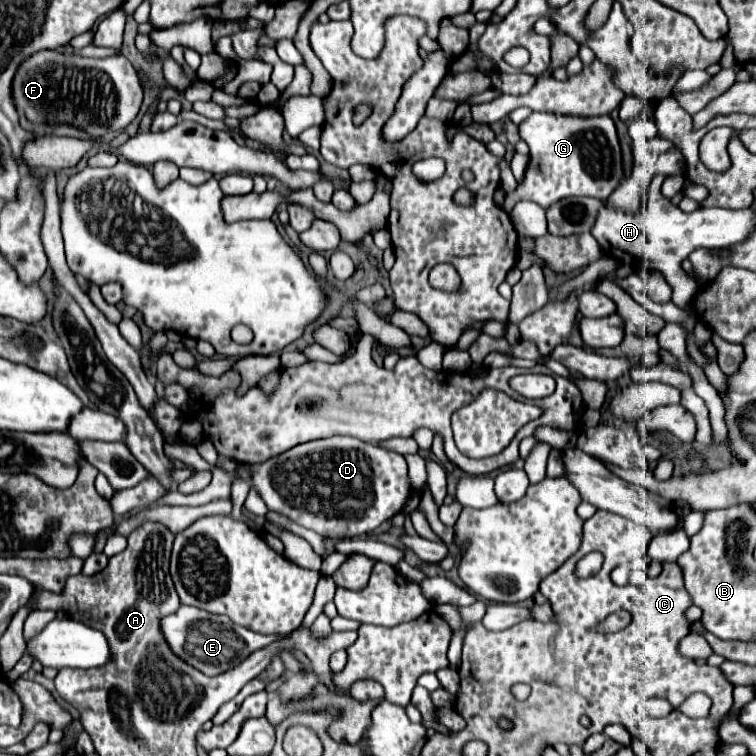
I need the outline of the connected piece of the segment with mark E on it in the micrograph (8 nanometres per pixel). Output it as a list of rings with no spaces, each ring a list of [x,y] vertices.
[[[181,605],[181,608],[175,614],[165,616],[161,620],[161,630],[163,630],[169,646],[173,648],[173,652],[179,658],[183,658],[183,650],[185,650],[183,660],[187,664],[193,664],[197,670],[201,670],[207,676],[217,676],[217,674],[237,666],[239,662],[243,662],[251,652],[255,652],[259,648],[265,648],[273,640],[287,638],[287,636],[263,636],[263,634],[251,632],[251,630],[231,622],[229,616],[211,614],[195,606],[187,605]]]

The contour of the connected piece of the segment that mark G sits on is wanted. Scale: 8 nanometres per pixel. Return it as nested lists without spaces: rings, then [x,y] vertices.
[[[533,112],[525,122],[519,124],[519,138],[527,142],[531,160],[525,178],[513,192],[505,194],[505,212],[511,212],[519,200],[537,202],[543,208],[567,196],[591,196],[605,202],[623,180],[623,168],[619,162],[621,148],[611,148],[619,146],[619,140],[615,124],[609,116],[575,118]]]

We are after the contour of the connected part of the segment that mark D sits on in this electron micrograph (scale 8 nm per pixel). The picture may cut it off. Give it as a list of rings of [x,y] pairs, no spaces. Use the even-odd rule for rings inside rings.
[[[329,436],[297,444],[295,448],[269,458],[263,464],[253,464],[253,486],[259,490],[269,510],[289,516],[293,522],[315,530],[323,538],[355,538],[373,532],[381,522],[393,518],[409,498],[407,462],[401,454],[361,442],[353,436]]]

